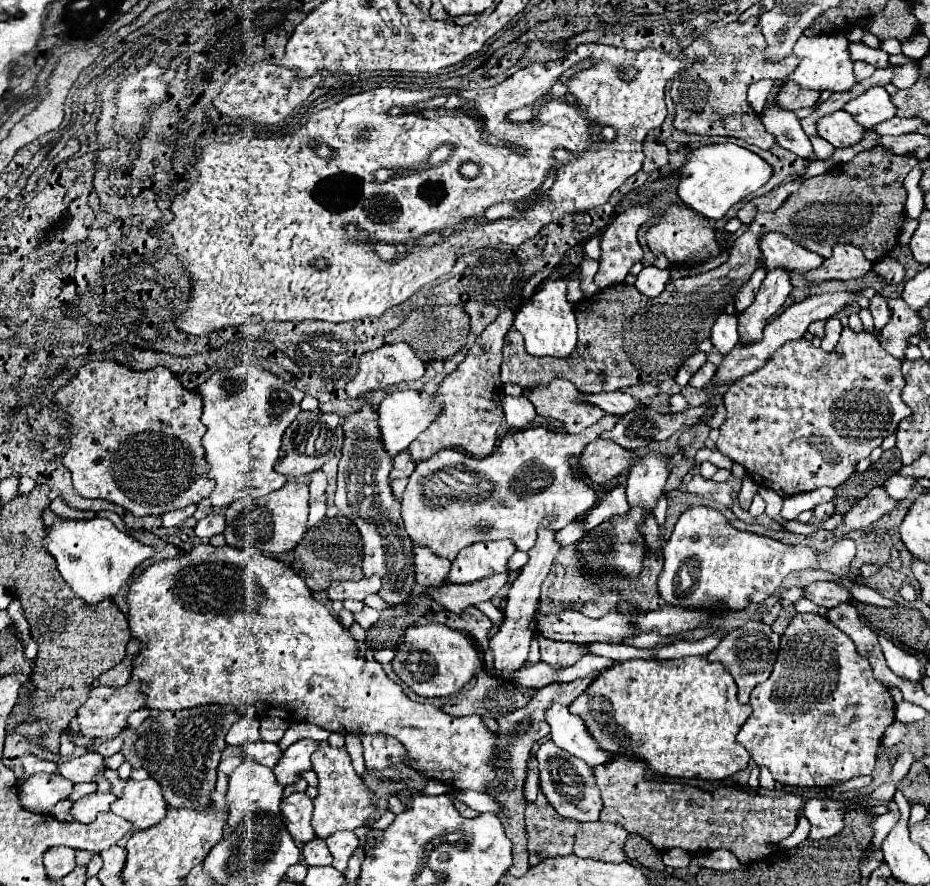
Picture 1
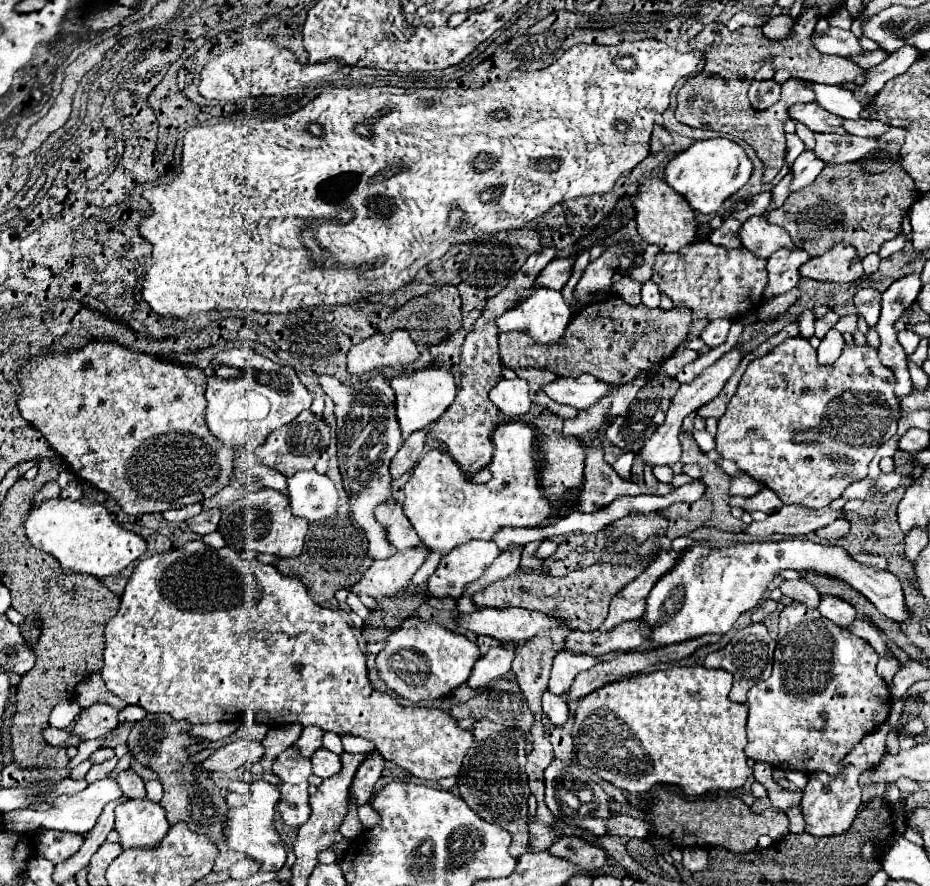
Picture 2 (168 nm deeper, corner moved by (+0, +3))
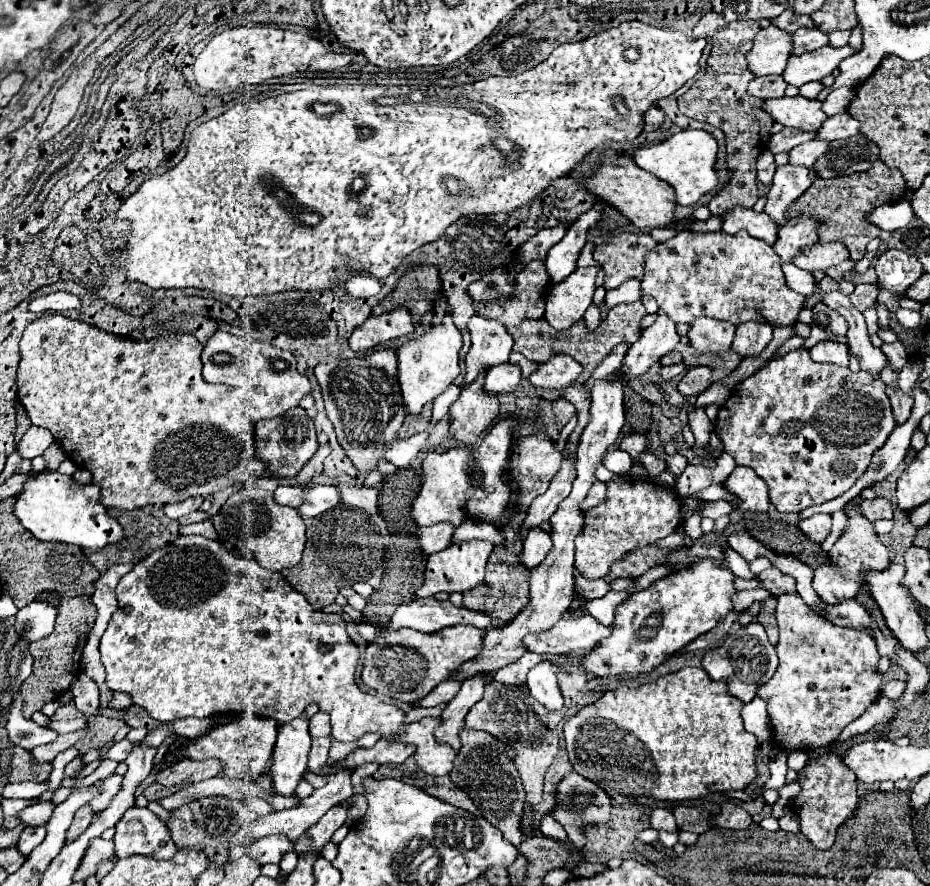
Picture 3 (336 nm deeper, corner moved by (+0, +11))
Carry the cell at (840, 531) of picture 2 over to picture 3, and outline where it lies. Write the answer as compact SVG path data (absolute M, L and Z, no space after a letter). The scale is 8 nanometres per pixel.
M815 514L807 520L801 520L799 530L803 534L807 534L809 540L821 544L827 538L827 534L831 532L831 516L829 514Z

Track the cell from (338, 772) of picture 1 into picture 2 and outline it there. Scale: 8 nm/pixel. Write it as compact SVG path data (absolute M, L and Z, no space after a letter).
M319 748L311 756L311 764L313 764L313 774L321 776L323 780L331 778L333 774L337 774L341 770L341 758L337 754L329 752L327 748Z

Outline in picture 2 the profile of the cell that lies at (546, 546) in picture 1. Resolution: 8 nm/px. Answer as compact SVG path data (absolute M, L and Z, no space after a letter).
M495 642L491 646L491 650L477 660L477 664L473 666L473 674L471 674L467 684L471 688L481 688L481 686L487 686L493 678L507 674L511 670L513 656L515 656L513 644Z

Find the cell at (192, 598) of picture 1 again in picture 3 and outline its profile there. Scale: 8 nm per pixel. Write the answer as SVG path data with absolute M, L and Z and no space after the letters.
M179 536L175 542L165 544L121 578L117 600L119 608L109 620L99 646L107 670L105 684L115 692L131 694L133 704L145 708L151 718L171 722L187 716L207 718L221 712L249 710L287 724L315 702L319 710L331 716L331 738L355 742L367 732L379 732L383 738L397 736L417 746L413 758L423 772L431 776L451 772L453 748L433 738L433 730L441 724L439 718L403 724L403 710L359 690L355 684L359 648L347 636L341 614L315 612L307 598L289 588L279 572L265 570L251 558L229 554L217 540Z

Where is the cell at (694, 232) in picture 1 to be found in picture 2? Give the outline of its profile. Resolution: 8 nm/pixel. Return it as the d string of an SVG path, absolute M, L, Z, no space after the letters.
M649 178L639 186L637 196L633 198L633 206L637 210L637 230L643 240L649 244L659 246L663 252L677 252L679 248L693 244L697 240L697 218L693 208L689 208L689 202L679 194L669 188L659 178Z

